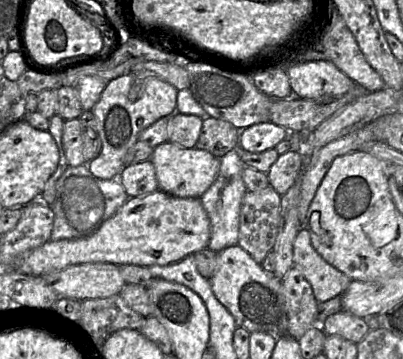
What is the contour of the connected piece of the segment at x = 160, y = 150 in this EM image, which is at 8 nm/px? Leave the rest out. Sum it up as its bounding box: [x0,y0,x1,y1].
[150,142,220,198]

